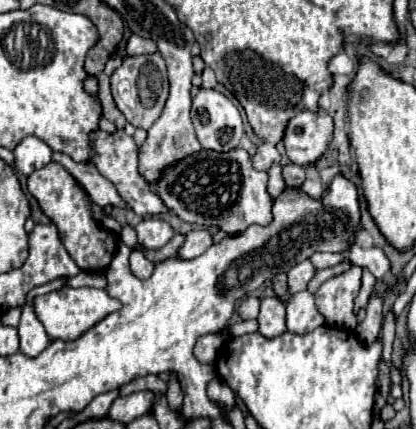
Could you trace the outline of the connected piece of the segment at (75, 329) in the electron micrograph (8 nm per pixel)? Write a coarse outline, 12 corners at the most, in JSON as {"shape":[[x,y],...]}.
{"shape":[[63,286],[33,298],[53,340],[77,340],[119,300],[97,288]]}

